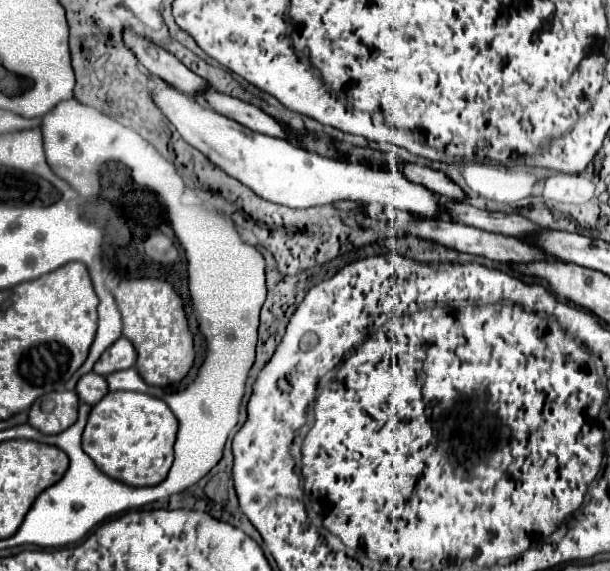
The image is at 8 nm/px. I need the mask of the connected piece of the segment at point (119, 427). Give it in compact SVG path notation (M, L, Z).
M111 391L89 413L83 451L105 475L133 487L147 487L167 477L173 463L175 433L177 419L163 399L137 391Z

